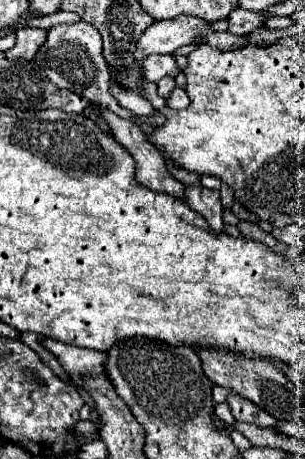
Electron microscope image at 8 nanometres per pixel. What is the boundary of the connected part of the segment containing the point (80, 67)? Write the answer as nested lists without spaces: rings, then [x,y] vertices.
[[[80,20],[74,24],[58,24],[48,30],[48,38],[42,44],[42,50],[38,50],[38,56],[34,56],[34,64],[44,70],[44,74],[50,78],[52,84],[58,88],[76,92],[84,96],[88,102],[98,102],[100,106],[106,106],[114,114],[126,120],[138,118],[134,112],[122,108],[118,100],[110,94],[110,72],[102,56],[102,38],[94,26]]]

